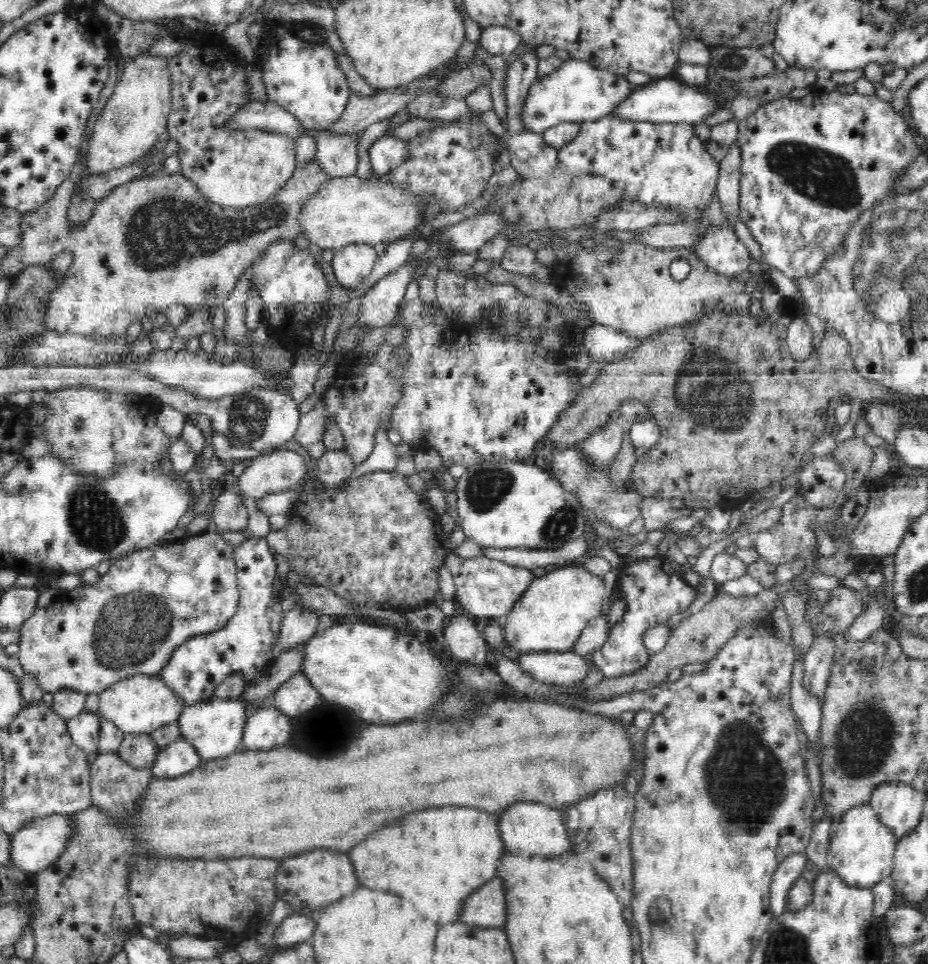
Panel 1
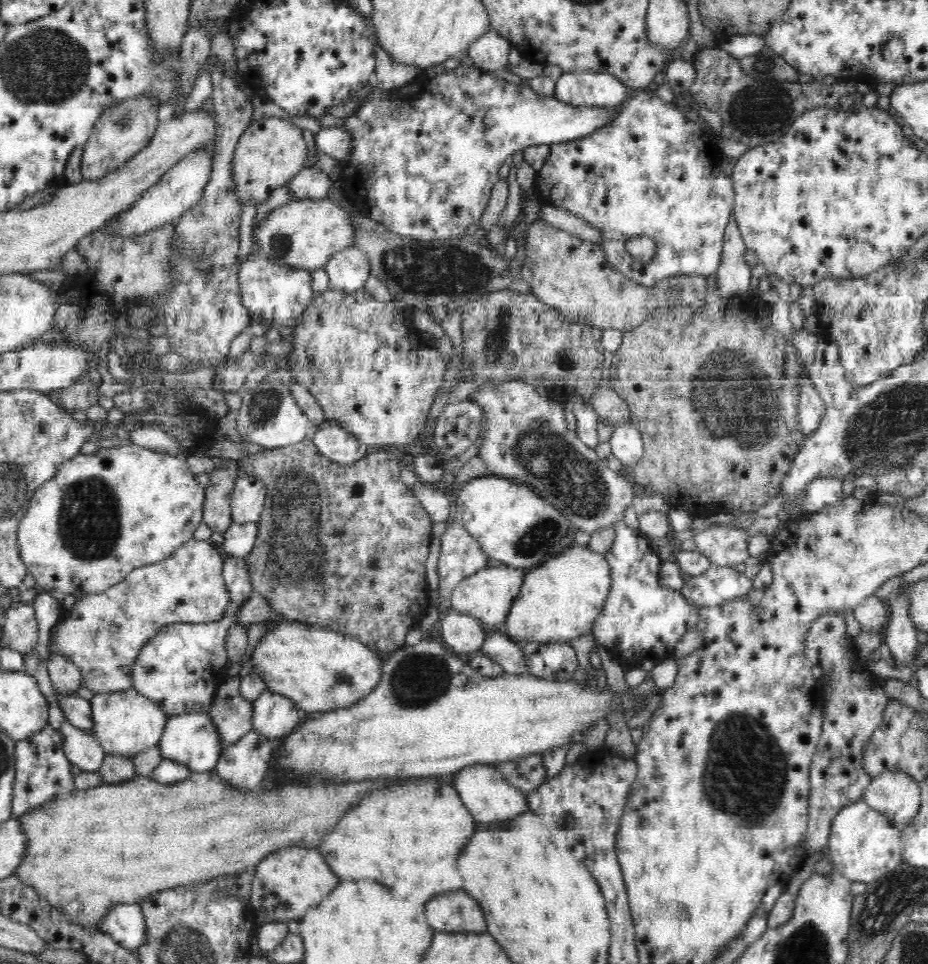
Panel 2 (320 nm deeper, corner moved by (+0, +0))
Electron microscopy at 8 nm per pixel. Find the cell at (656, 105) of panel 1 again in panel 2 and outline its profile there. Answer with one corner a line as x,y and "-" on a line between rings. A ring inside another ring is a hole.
462,64
458,68
454,68
454,70
445,70
434,78
420,76
404,84
404,86
398,86
390,90
376,89
374,85
375,83
373,83
371,91
363,98
362,103
358,105
356,110
343,118
342,125
340,126
343,132
349,134
352,150
348,158
338,162
340,177
337,180
337,188
340,193
347,196
346,199
349,199
349,203
355,206
356,211
363,217
375,220
382,226
385,226
386,230
390,232
418,240
446,240
446,238
464,237
464,232
466,232
467,228
470,228
472,224
478,225
490,201
492,188
498,182
498,170
502,168
502,164
514,152
523,151
528,146
536,144
551,145
592,135
594,131
606,127
616,120
616,116
612,118
612,112
616,108
606,108
605,106
577,107
569,105
554,97
537,95
525,82
519,84
510,83
504,78
493,74
493,72
484,72
477,67

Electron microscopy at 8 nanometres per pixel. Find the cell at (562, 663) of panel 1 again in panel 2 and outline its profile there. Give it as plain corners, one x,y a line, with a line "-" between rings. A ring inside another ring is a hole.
490,633
478,652
504,667
508,674
527,674
523,649
506,634

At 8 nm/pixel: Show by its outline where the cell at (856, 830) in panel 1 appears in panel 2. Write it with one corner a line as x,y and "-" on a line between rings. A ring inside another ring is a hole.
860,799
847,804
835,815
825,854
833,868
846,879
856,882
876,881
904,862
901,829
892,824
886,815
875,811

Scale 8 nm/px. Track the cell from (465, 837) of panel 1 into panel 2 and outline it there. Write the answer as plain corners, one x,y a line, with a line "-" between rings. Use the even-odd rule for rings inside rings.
433,779
426,782
428,784
410,784
410,788
398,788
398,792
374,792
374,796
370,796
362,808
354,808
354,812
350,812
350,816
346,816
346,820
342,820
342,824
334,828
330,836
326,836
326,844
318,848
322,856
330,860
330,868
334,868
334,872
338,872
338,876
344,880
370,878
388,888
396,888
392,880
400,878
406,882
406,898
418,904
442,892
460,890
464,880
454,870
454,862
479,823
465,807
454,786
438,784

